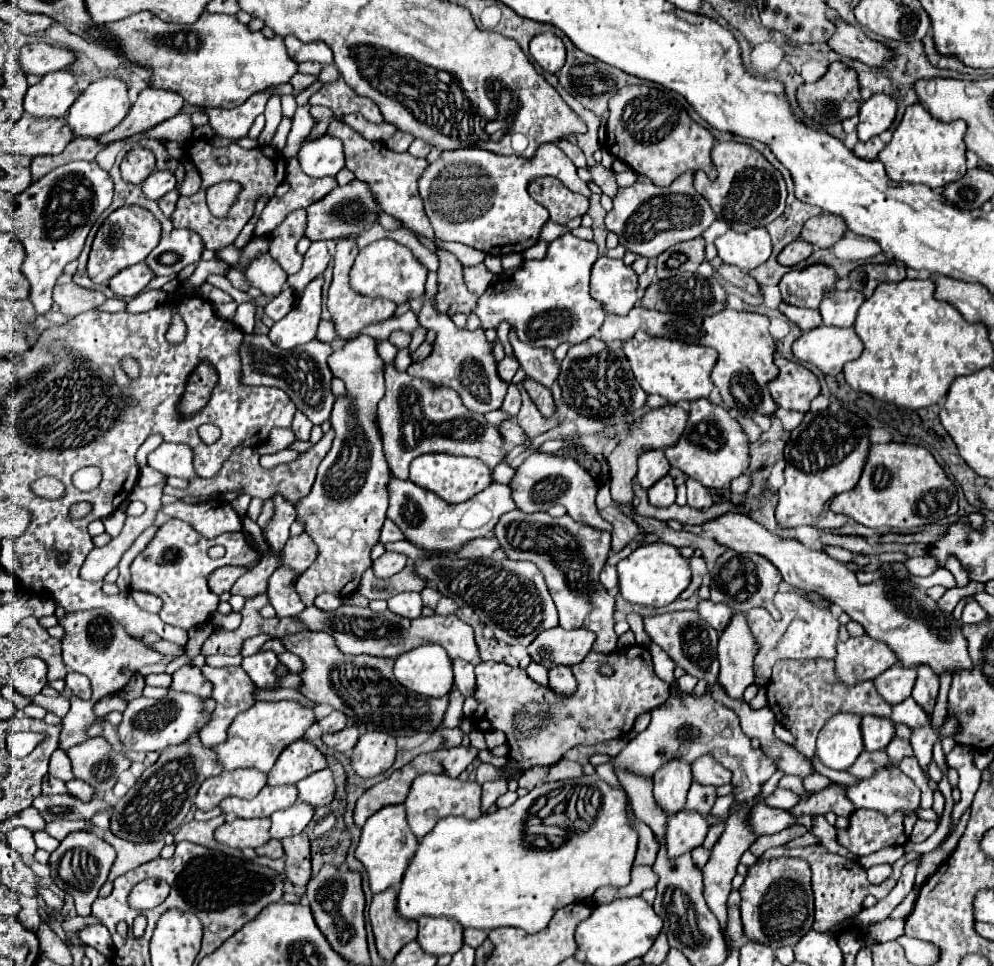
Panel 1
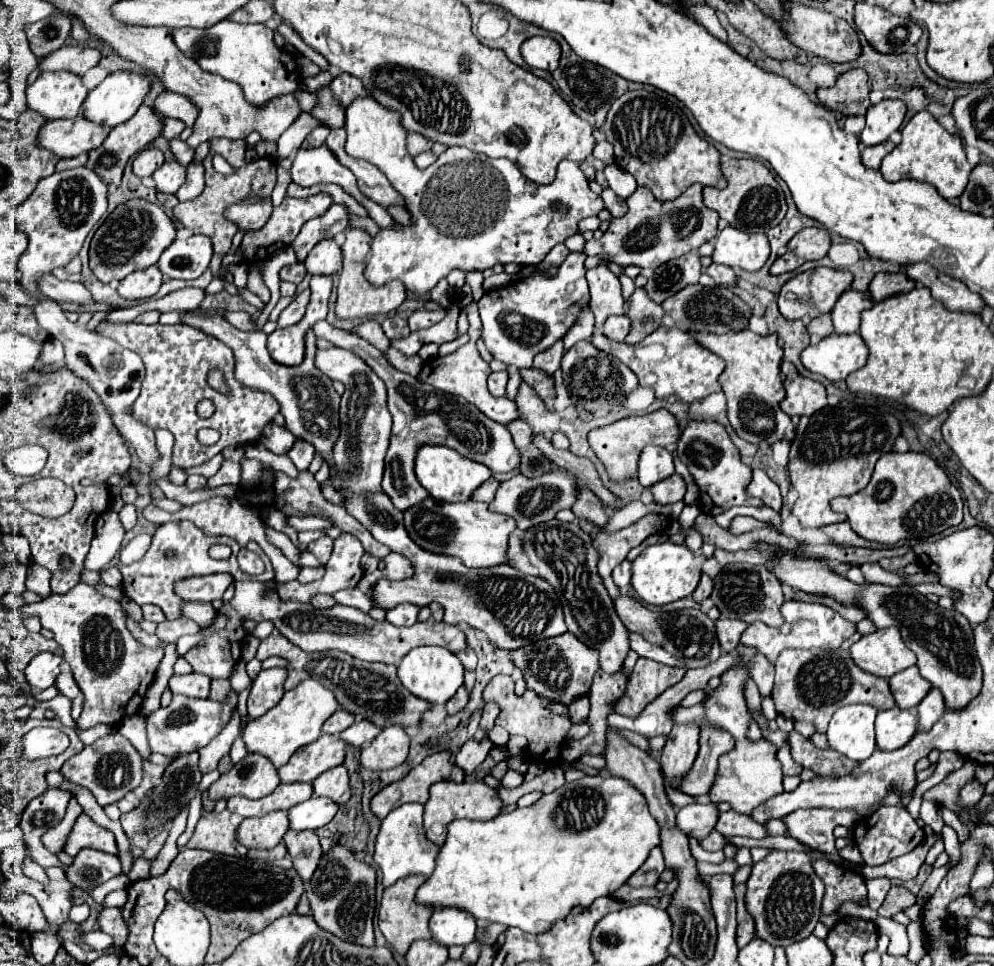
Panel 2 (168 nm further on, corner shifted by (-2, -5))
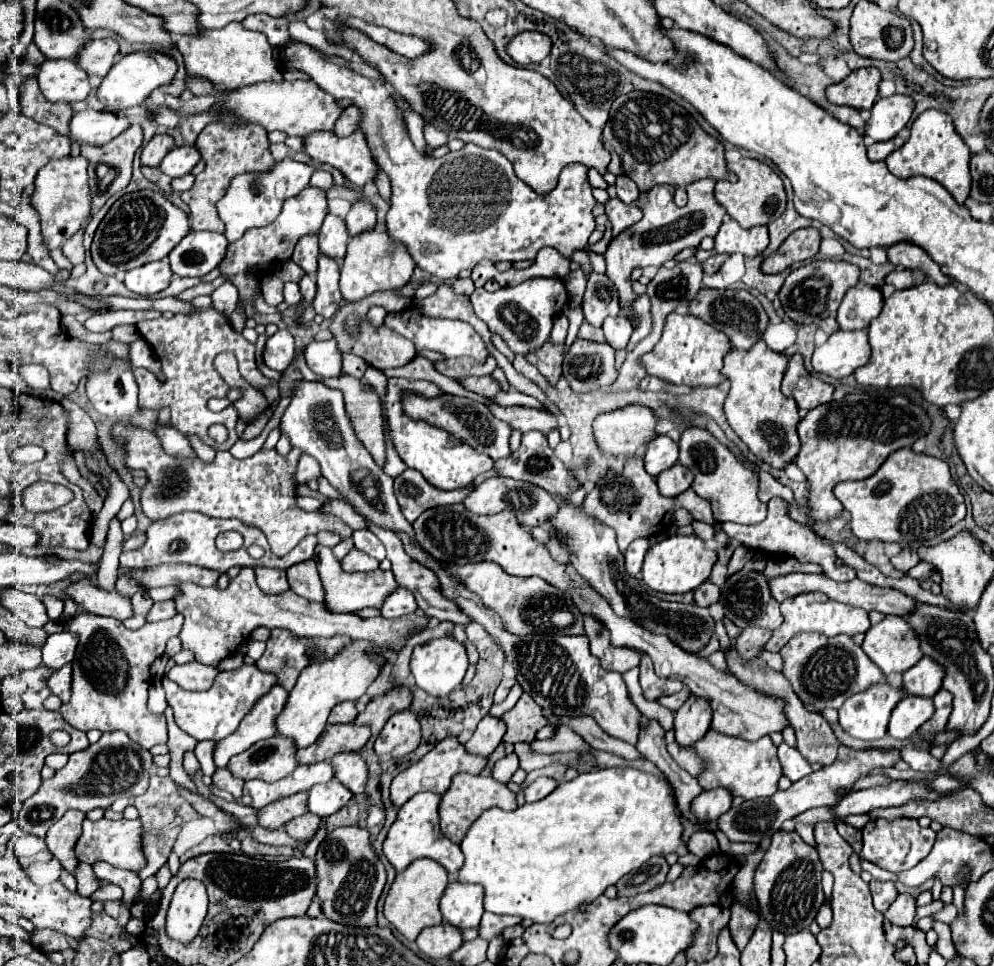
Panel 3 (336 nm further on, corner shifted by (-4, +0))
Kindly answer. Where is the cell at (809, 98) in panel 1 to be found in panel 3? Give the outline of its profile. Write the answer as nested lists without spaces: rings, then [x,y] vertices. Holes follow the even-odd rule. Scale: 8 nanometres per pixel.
[[[860,68],[846,76],[842,82],[826,88],[826,98],[832,104],[852,106],[858,110],[870,110],[878,96],[880,72],[878,68]]]

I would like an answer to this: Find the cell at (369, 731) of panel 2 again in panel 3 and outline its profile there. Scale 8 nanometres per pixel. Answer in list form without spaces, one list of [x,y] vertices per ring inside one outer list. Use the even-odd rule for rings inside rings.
[[[396,686],[396,688],[392,688],[390,692],[374,698],[374,700],[366,706],[366,710],[364,710],[362,714],[358,714],[358,718],[356,718],[352,724],[368,726],[368,728],[372,730],[372,734],[376,736],[376,734],[384,728],[386,720],[388,720],[392,714],[406,710],[406,708],[410,706],[410,702],[412,702],[412,692],[410,692],[408,688]]]

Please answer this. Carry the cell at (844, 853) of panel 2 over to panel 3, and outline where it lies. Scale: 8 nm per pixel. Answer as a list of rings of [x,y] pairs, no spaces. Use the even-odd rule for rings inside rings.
[[[861,860],[861,867],[864,871],[871,873],[874,879],[892,882],[896,882],[898,880],[896,874],[881,869],[880,867],[877,867],[877,865],[866,860]]]

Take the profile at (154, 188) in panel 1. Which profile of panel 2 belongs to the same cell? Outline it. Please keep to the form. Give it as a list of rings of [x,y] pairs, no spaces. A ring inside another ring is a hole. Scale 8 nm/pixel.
[[[178,161],[172,163],[164,163],[160,169],[154,171],[154,181],[156,181],[156,189],[164,191],[164,193],[176,193],[178,187],[184,183],[186,179],[186,167],[180,165]]]

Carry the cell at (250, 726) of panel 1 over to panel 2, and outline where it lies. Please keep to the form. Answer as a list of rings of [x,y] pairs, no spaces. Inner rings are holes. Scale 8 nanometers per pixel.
[[[306,679],[300,681],[300,685],[296,685],[292,691],[286,691],[282,701],[272,707],[266,715],[250,721],[242,733],[244,743],[248,747],[250,753],[260,753],[264,757],[268,757],[276,767],[282,767],[288,763],[288,759],[304,745],[310,745],[312,741],[316,741],[322,733],[322,725],[324,721],[338,709],[338,701],[336,695],[320,685],[316,679]]]

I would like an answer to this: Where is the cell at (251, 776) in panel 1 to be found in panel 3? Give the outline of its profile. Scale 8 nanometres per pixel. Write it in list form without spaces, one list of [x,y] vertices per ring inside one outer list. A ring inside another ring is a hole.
[[[272,736],[250,746],[246,752],[240,752],[238,756],[230,758],[226,768],[232,772],[232,776],[240,780],[258,778],[264,782],[276,782],[296,770],[298,764],[294,754],[296,748],[294,744],[290,744],[290,740]]]

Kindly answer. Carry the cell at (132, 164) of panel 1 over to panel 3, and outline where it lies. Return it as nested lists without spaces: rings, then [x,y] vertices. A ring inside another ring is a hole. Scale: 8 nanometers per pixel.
[[[156,134],[144,148],[142,148],[142,166],[158,166],[164,156],[174,148],[174,140],[168,134]]]

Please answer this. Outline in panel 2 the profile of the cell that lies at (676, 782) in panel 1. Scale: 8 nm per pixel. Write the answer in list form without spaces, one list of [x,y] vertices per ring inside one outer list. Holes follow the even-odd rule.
[[[674,725],[666,747],[660,755],[660,765],[664,771],[666,781],[676,787],[678,781],[676,777],[682,777],[682,773],[686,773],[698,753],[698,735],[700,735],[700,727],[698,725]]]

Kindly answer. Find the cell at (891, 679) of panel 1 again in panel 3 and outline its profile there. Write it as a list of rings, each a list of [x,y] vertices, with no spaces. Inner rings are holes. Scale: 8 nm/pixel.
[[[922,658],[916,666],[902,674],[902,690],[908,696],[932,698],[942,686],[942,668],[938,668],[930,658]]]

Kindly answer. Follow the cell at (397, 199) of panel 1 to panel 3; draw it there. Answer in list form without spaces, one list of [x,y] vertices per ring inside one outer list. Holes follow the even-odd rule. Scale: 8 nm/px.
[[[314,132],[304,138],[304,148],[312,160],[338,168],[354,186],[374,182],[378,176],[378,164],[370,156],[364,136],[358,132],[346,138],[334,132]]]

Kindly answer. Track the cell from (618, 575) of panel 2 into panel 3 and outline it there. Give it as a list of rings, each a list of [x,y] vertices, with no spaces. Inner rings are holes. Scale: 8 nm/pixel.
[[[634,540],[628,550],[626,550],[626,572],[630,572],[630,576],[638,576],[642,570],[642,560],[644,554],[648,550],[648,540]]]

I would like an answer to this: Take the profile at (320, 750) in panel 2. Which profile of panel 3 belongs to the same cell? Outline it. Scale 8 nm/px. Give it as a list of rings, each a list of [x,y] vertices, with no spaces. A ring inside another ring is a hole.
[[[332,724],[328,726],[328,732],[324,732],[316,740],[316,744],[298,750],[296,760],[300,766],[310,766],[330,760],[340,752],[358,752],[368,742],[368,738],[370,738],[370,728],[366,726]]]

